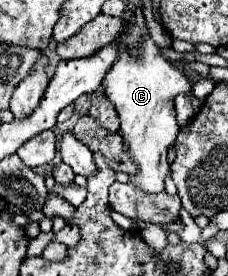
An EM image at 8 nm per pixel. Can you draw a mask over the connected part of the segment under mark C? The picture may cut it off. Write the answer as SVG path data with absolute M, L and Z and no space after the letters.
M135 18L129 20L129 24L125 26L123 34L119 34L119 38L115 40L119 44L119 52L117 52L117 60L111 66L111 70L107 72L107 76L103 78L103 94L107 96L107 100L115 106L117 116L121 120L121 136L129 142L131 146L131 158L135 160L135 164L139 166L137 174L129 176L129 180L133 184L137 184L143 192L149 194L157 194L163 190L163 180L169 174L169 162L167 162L167 148L169 144L175 142L177 134L179 134L179 126L175 120L175 102L173 98L177 94L187 94L191 92L191 84L187 82L187 78L183 76L183 72L179 68L175 68L163 54L161 48L153 42L147 26L137 26Z

